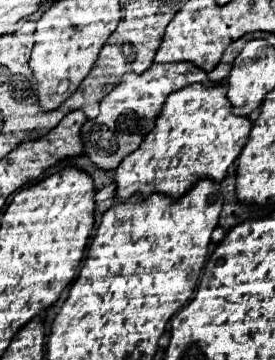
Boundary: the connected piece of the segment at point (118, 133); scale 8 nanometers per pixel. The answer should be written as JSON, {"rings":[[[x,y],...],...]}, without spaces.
{"rings":[[[154,63],[146,73],[136,75],[136,73],[126,73],[100,103],[100,115],[94,121],[88,121],[82,127],[82,141],[86,155],[92,159],[94,165],[98,165],[104,171],[112,171],[120,165],[120,161],[136,151],[144,137],[154,129],[156,117],[162,111],[162,105],[166,103],[166,97],[178,89],[184,89],[188,85],[202,83],[212,87],[206,71],[198,69],[198,65],[190,63],[166,63],[158,65]]]}

